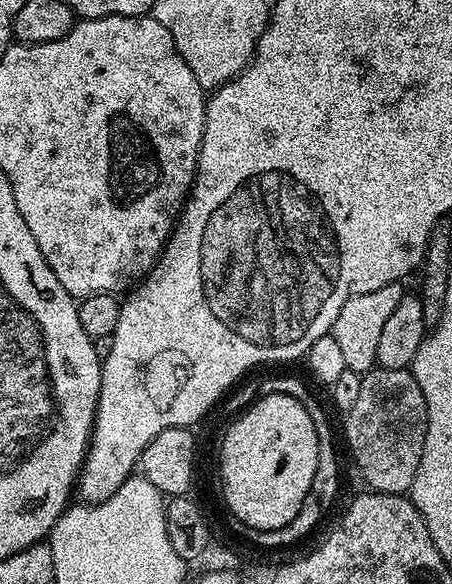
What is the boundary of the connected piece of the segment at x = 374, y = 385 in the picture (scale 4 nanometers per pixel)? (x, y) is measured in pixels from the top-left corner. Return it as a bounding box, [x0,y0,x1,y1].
[344,367,427,496]

